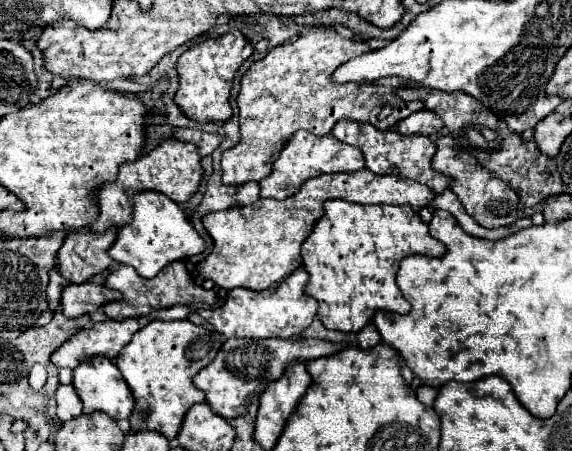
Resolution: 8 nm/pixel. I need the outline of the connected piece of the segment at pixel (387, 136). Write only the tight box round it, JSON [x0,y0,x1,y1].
[332,120,450,194]

